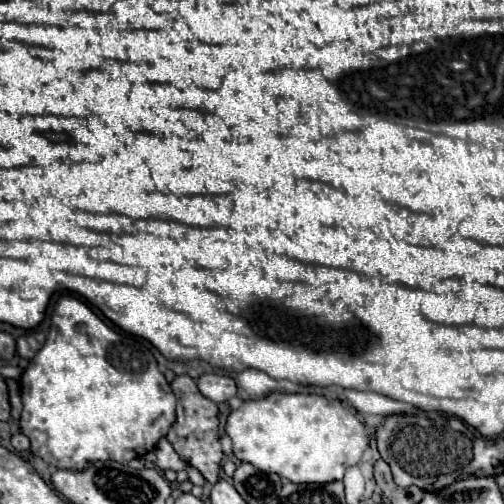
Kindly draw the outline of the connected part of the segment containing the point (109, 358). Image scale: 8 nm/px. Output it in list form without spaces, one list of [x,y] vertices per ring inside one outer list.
[[[63,296],[55,310],[53,310],[53,318],[51,318],[51,332],[49,332],[49,338],[45,342],[45,346],[39,350],[39,354],[35,356],[33,362],[29,362],[27,370],[23,372],[21,376],[21,386],[23,386],[23,414],[21,414],[21,430],[23,434],[31,440],[31,452],[35,456],[39,456],[41,460],[45,460],[47,464],[53,464],[55,468],[61,468],[61,470],[83,470],[85,464],[89,462],[97,462],[97,460],[115,460],[115,462],[129,462],[131,458],[137,458],[137,456],[143,456],[147,454],[149,450],[153,450],[157,446],[157,442],[169,432],[169,428],[173,426],[175,422],[175,404],[177,404],[177,398],[173,396],[173,390],[169,386],[169,382],[165,380],[165,376],[159,372],[157,368],[157,360],[153,358],[153,354],[149,352],[147,344],[137,338],[137,336],[129,336],[129,334],[121,334],[117,330],[111,330],[97,314],[91,312],[91,308],[87,304],[83,304],[81,300],[73,298],[73,296]]]

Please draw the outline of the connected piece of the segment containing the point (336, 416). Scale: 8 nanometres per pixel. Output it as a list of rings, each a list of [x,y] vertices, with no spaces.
[[[273,392],[267,398],[245,400],[225,422],[233,454],[257,470],[279,474],[295,484],[325,484],[343,480],[345,468],[359,464],[369,446],[365,426],[341,404],[317,394]]]

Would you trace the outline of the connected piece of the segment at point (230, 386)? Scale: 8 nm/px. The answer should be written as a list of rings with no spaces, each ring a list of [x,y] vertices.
[[[203,374],[197,380],[197,386],[205,398],[211,398],[215,404],[225,402],[227,398],[237,394],[235,380],[231,376],[221,376],[221,374]]]

